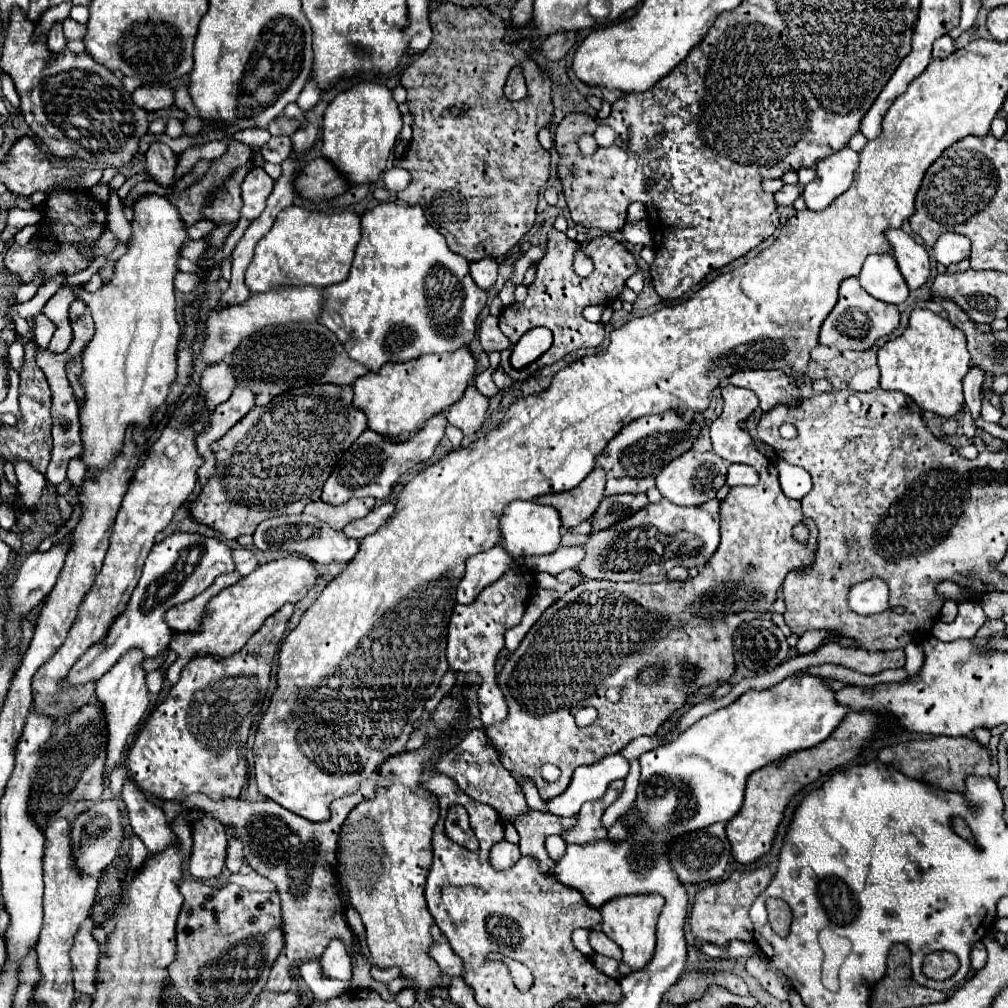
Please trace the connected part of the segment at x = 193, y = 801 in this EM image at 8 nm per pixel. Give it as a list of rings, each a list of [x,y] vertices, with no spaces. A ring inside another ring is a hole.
[[[368,778],[360,784],[356,794],[340,798],[332,804],[330,820],[326,822],[310,822],[302,816],[294,816],[272,800],[248,802],[248,800],[224,800],[212,802],[210,798],[198,794],[188,796],[182,806],[202,810],[204,814],[214,816],[222,824],[234,826],[234,838],[244,842],[244,858],[246,862],[262,876],[270,878],[278,886],[278,894],[282,900],[284,914],[284,940],[286,948],[282,956],[276,960],[270,978],[266,982],[268,992],[288,992],[290,982],[286,982],[288,970],[306,960],[316,960],[326,950],[332,938],[342,938],[346,948],[352,948],[352,934],[344,922],[344,904],[336,892],[338,882],[338,860],[336,860],[336,844],[338,832],[352,812],[352,808],[362,800],[360,796],[376,796],[378,788],[388,788],[392,784],[390,778]]]

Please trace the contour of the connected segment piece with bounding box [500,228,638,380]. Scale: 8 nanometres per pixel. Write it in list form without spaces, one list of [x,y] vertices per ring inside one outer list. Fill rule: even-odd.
[[[552,228],[548,232],[546,254],[538,262],[536,280],[534,280],[532,286],[528,286],[528,298],[524,300],[524,304],[506,306],[500,314],[500,330],[512,342],[506,350],[502,350],[500,370],[504,370],[512,380],[526,380],[528,376],[532,376],[540,368],[544,368],[548,364],[554,364],[554,360],[560,360],[560,358],[564,358],[566,354],[570,354],[578,348],[590,348],[590,346],[596,348],[596,346],[600,346],[602,340],[604,340],[604,326],[584,320],[582,310],[586,306],[594,306],[594,304],[608,306],[612,300],[618,298],[618,294],[622,292],[626,280],[636,270],[638,270],[638,264],[636,264],[636,258],[632,256],[632,252],[622,242],[614,240],[612,236],[598,236],[598,238],[590,240],[588,244],[580,246],[578,242],[570,240],[564,232],[558,232],[558,230]],[[578,248],[582,248],[594,260],[594,272],[588,278],[576,276],[576,272],[572,268],[572,258],[574,258],[574,252]],[[534,326],[544,326],[544,328],[552,330],[554,332],[554,342],[552,342],[550,350],[544,352],[536,362],[532,362],[530,366],[526,366],[522,370],[514,370],[510,366],[512,348],[522,338],[522,334],[526,334]]]

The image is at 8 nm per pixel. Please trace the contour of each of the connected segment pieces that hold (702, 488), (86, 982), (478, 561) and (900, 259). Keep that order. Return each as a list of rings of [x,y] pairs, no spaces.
[[[688,450],[682,456],[674,458],[662,472],[656,476],[656,488],[664,498],[668,498],[674,504],[680,506],[700,506],[706,500],[714,500],[716,492],[724,486],[726,482],[726,470],[728,464],[716,456],[714,452],[696,452]]]
[[[80,930],[76,934],[70,958],[74,966],[74,990],[80,994],[94,994],[100,946],[88,930]]]
[[[494,546],[482,554],[474,554],[466,560],[466,574],[458,586],[456,600],[460,604],[472,604],[486,586],[494,584],[510,564],[516,564],[512,556],[506,556],[502,546]]]
[[[888,230],[886,238],[892,244],[892,256],[896,258],[908,288],[922,288],[930,276],[930,258],[926,248],[902,230]]]

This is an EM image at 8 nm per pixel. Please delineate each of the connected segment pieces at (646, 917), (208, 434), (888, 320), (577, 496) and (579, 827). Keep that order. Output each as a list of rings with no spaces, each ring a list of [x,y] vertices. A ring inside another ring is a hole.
[[[646,894],[646,896],[620,896],[610,902],[606,902],[600,912],[602,912],[602,932],[610,936],[624,952],[624,964],[630,966],[632,972],[642,970],[654,956],[656,948],[656,922],[660,916],[664,900],[656,894]]]
[[[236,386],[230,400],[214,408],[214,414],[210,416],[210,426],[196,436],[196,450],[204,458],[202,468],[198,468],[198,478],[202,486],[206,484],[206,478],[214,472],[214,464],[216,464],[214,456],[208,454],[208,444],[220,440],[226,434],[226,430],[230,430],[236,422],[240,422],[250,412],[252,406],[254,406],[252,392],[246,392],[246,388]]]
[[[856,278],[844,280],[840,288],[840,298],[834,310],[828,314],[828,318],[822,324],[820,330],[820,344],[834,346],[840,352],[844,350],[868,350],[874,346],[874,342],[882,336],[892,334],[900,324],[900,312],[896,306],[880,302],[872,298]]]
[[[598,466],[574,490],[560,492],[560,494],[546,494],[536,498],[536,502],[556,508],[560,514],[562,526],[574,528],[596,512],[604,496],[604,482],[606,482],[606,476]]]
[[[612,782],[612,786],[608,786],[606,794],[598,800],[586,802],[578,812],[578,824],[574,824],[570,830],[562,832],[562,838],[566,844],[584,844],[590,840],[600,840],[606,838],[606,828],[602,826],[600,818],[604,814],[604,810],[620,796],[622,792],[622,784],[620,782]],[[616,786],[616,788],[612,788]]]

